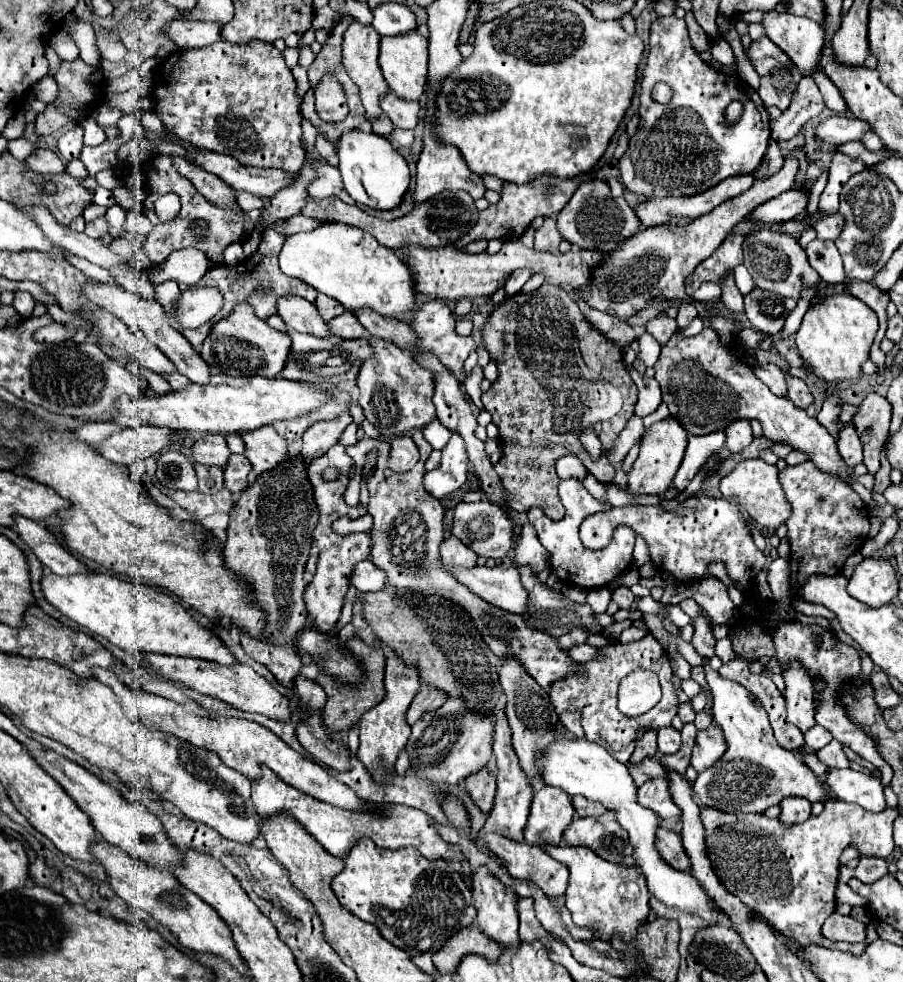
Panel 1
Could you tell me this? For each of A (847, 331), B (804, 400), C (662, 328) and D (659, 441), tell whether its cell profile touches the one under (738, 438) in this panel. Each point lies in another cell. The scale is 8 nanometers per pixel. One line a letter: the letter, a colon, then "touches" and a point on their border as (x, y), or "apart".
A: apart
B: apart
C: apart
D: apart

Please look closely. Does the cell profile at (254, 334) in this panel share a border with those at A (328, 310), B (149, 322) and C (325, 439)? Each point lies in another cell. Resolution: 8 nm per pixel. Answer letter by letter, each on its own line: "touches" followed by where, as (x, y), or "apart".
A: apart
B: touches (205, 360)
C: apart

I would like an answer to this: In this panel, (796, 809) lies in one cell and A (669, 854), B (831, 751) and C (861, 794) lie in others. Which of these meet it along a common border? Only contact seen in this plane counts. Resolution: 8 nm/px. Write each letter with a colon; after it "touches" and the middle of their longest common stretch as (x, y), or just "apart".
A: apart
B: apart
C: apart

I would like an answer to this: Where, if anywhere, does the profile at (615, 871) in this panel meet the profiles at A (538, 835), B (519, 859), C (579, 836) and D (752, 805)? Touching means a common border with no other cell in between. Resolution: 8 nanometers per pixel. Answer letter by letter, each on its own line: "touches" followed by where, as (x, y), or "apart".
A: touches (552, 843)
B: touches (562, 863)
C: touches (593, 852)
D: apart

